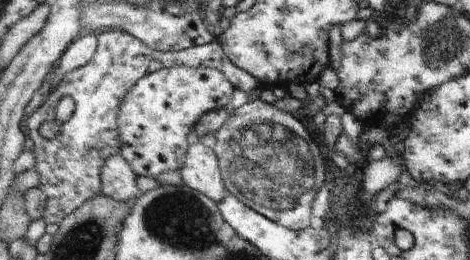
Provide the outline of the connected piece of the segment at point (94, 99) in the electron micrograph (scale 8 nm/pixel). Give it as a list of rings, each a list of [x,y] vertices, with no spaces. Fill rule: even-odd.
[[[105,30],[98,35],[99,46],[94,59],[82,67],[71,71],[60,81],[47,97],[47,100],[25,120],[28,136],[33,140],[35,166],[39,172],[39,187],[48,195],[48,205],[43,221],[60,225],[71,212],[76,213],[89,199],[101,195],[101,173],[105,161],[120,154],[122,149],[121,133],[118,131],[118,115],[122,101],[134,86],[146,77],[148,65],[160,61],[165,67],[174,66],[214,68],[233,83],[236,89],[254,92],[260,88],[258,78],[230,61],[221,42],[216,39],[208,45],[198,46],[186,51],[163,52],[140,41],[126,30]],[[66,95],[73,100],[75,108],[68,121],[62,123],[56,137],[46,139],[40,133],[44,121],[56,121],[56,107]]]

